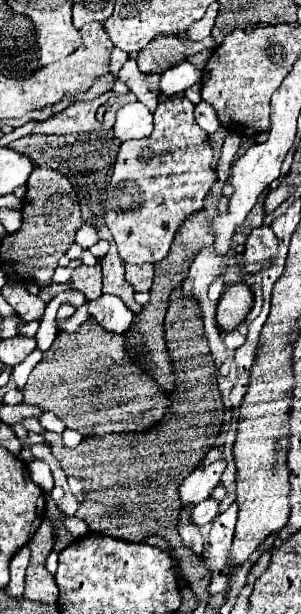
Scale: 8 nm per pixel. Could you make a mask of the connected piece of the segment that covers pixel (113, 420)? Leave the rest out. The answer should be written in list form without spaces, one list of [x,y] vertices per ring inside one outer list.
[[[87,319],[77,333],[57,333],[51,349],[43,353],[41,363],[31,371],[27,385],[23,387],[23,403],[55,413],[69,429],[77,429],[83,435],[149,431],[163,421],[171,405],[163,387],[159,387],[157,381],[149,377],[149,373],[145,373],[135,357],[129,353],[127,337],[105,331],[103,327],[99,327],[99,323],[95,323],[95,319]]]

